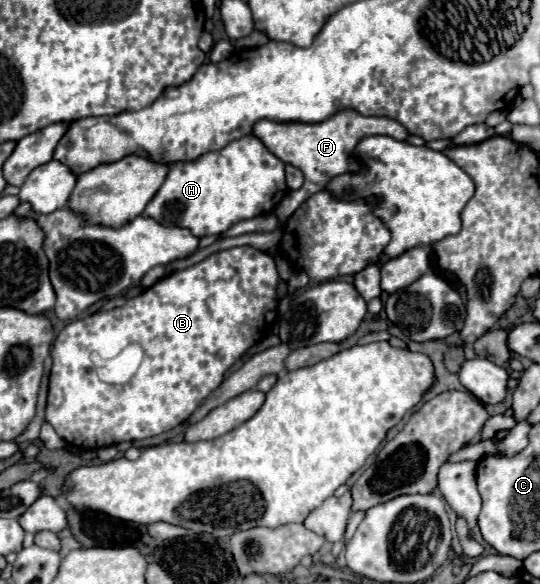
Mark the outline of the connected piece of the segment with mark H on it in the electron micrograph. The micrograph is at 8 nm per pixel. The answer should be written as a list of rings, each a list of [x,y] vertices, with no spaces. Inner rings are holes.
[[[246,135],[220,151],[200,155],[200,159],[174,163],[166,181],[146,205],[144,215],[162,225],[184,227],[196,237],[206,237],[224,233],[236,221],[272,212],[284,195],[284,163],[258,137]]]

